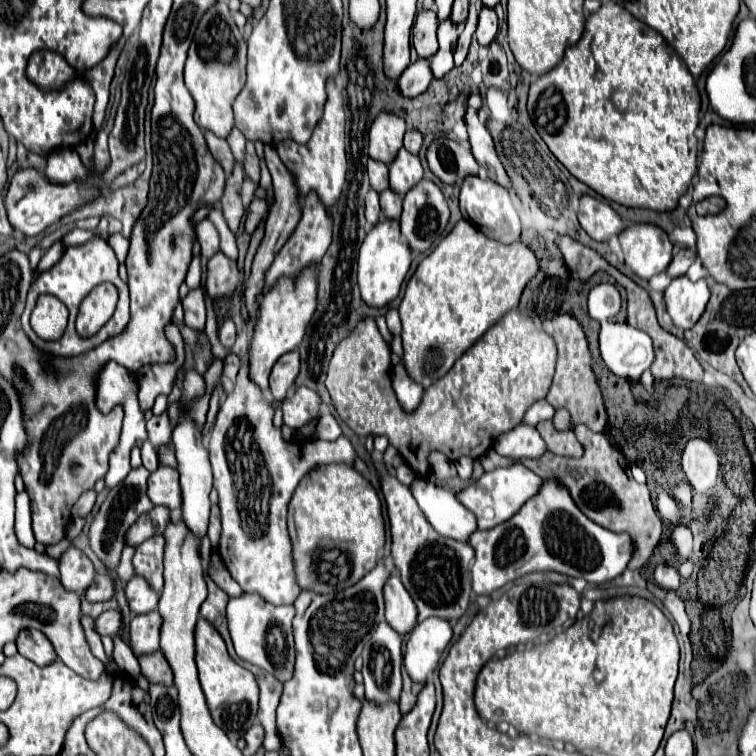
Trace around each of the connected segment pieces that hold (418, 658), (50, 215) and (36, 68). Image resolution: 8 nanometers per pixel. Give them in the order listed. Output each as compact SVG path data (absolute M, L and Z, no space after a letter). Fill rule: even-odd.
M429 618L413 628L407 642L405 668L413 680L425 684L431 672L437 668L445 646L451 642L453 628L449 620Z
M31 168L31 170L19 170L11 178L7 194L5 194L5 208L7 208L7 218L15 232L21 232L23 236L37 236L47 226L51 226L53 222L63 218L65 214L69 214L75 208L89 202L93 196L95 196L93 182L89 182L89 184L71 182L67 186L57 186L57 184L47 182L47 178L41 172Z
M49 50L33 52L25 72L27 78L41 90L61 90L77 76L75 68L71 68L61 54Z

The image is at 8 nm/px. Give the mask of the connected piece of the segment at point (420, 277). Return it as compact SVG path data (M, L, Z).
M459 220L457 226L439 242L439 246L421 260L415 274L407 282L405 296L399 304L403 366L409 378L423 388L429 388L433 382L443 378L455 360L467 348L471 348L471 344L477 342L477 338L483 336L487 328L491 328L505 312L517 308L525 284L537 274L537 270L537 256L529 246L521 242L513 242L509 246L493 242L467 220Z

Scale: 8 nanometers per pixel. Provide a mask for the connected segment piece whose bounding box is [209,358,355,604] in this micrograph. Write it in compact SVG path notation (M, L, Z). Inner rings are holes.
M243 358L243 366L239 370L237 382L233 390L225 396L219 406L219 414L209 440L209 454L213 466L213 486L219 492L219 508L221 508L221 540L219 554L233 576L233 580L243 588L243 592L259 592L265 600L273 604L293 604L299 596L301 588L297 588L293 576L293 558L291 558L291 540L287 534L287 506L299 484L299 480L319 464L353 464L355 450L351 442L341 436L333 442L325 442L319 438L307 440L291 440L287 442L281 436L281 428L273 426L273 408L263 398L261 388L249 378L249 358Z

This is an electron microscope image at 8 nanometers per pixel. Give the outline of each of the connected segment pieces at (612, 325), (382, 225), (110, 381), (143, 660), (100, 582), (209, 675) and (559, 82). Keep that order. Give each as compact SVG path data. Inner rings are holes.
M601 322L599 330L599 352L605 362L605 366L627 380L639 380L641 372L647 370L653 362L653 346L651 340L645 332L629 326L629 324L619 324L619 322Z
M383 218L367 232L367 236L361 244L361 250L359 250L357 266L359 266L361 296L369 306L381 308L381 306L389 304L399 294L399 288L401 288L401 284L407 276L407 270L411 266L411 248L399 232L399 220Z
M113 360L107 362L97 372L95 402L104 414L108 414L117 405L124 407L125 411L141 411L133 374Z
M153 652L149 656L139 656L139 666L141 674L147 678L151 684L173 684L173 672L169 672L169 664L165 664L165 658L159 652Z
M107 574L107 576L95 576L93 584L85 590L85 600L89 602L103 602L103 600L109 600L113 596L113 578Z
M199 618L195 628L195 644L197 644L197 668L199 668L199 682L203 686L209 712L213 716L213 722L229 736L233 744L251 728L255 716L257 716L257 702L259 702L259 686L255 682L255 676L239 666L227 652L225 642L221 634L205 620Z
M605 2L597 12L589 14L587 22L585 22L585 32L579 38L579 42L575 46L569 46L565 50L563 60L547 74L537 76L537 80L531 82L531 90L529 90L529 102L527 102L527 110L529 116L539 132L539 136L547 142L549 150L557 156L557 160L581 182L585 182L589 188L593 188L597 194L601 194L607 200L613 200L617 204L623 206L631 206L631 208L649 208L649 210L657 210L657 212L671 212L677 208L677 200L687 192L691 178L697 170L697 138L695 138L695 128L699 124L699 108L701 108L701 100L699 100L699 90L695 86L695 80L691 76L691 72L687 70L687 66L683 64L683 60L677 56L677 52L665 42L665 38L661 34L657 34L653 28L649 28L645 22L637 20L631 12L627 12L625 8L613 4L613 2Z

